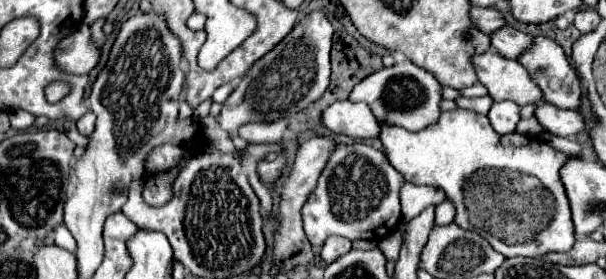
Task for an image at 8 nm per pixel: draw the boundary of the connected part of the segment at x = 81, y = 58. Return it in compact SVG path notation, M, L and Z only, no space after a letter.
M83 23L57 49L57 65L69 73L89 73L101 59L101 47L93 43L89 25Z

